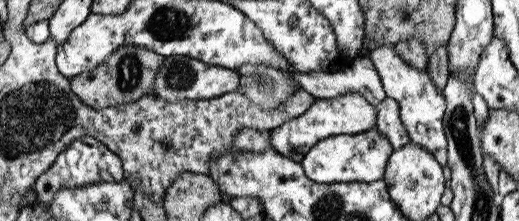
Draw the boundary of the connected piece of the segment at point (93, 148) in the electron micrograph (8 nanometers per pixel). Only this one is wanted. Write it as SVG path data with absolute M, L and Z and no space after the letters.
M81 136L77 140L73 140L65 152L61 152L57 156L57 160L51 164L49 170L45 170L37 182L31 186L37 194L37 200L35 204L49 204L53 194L63 188L63 186L83 186L83 184L93 184L93 182L121 182L125 176L123 172L123 164L121 164L121 156L111 152L107 148L107 144L99 142L97 138L93 136Z

